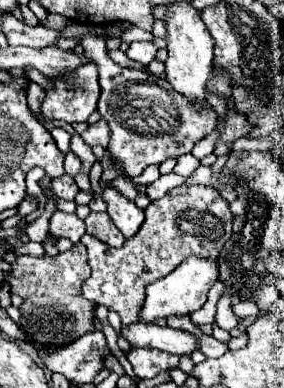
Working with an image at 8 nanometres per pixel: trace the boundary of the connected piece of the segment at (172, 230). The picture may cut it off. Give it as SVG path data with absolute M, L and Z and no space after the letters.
M181 186L169 190L163 198L145 208L143 226L135 236L127 238L123 246L111 248L91 234L81 238L87 246L91 266L91 276L83 284L83 296L115 310L123 324L137 322L137 314L145 300L145 288L171 274L187 256L217 260L223 244L231 238L231 220L229 202L213 188Z

